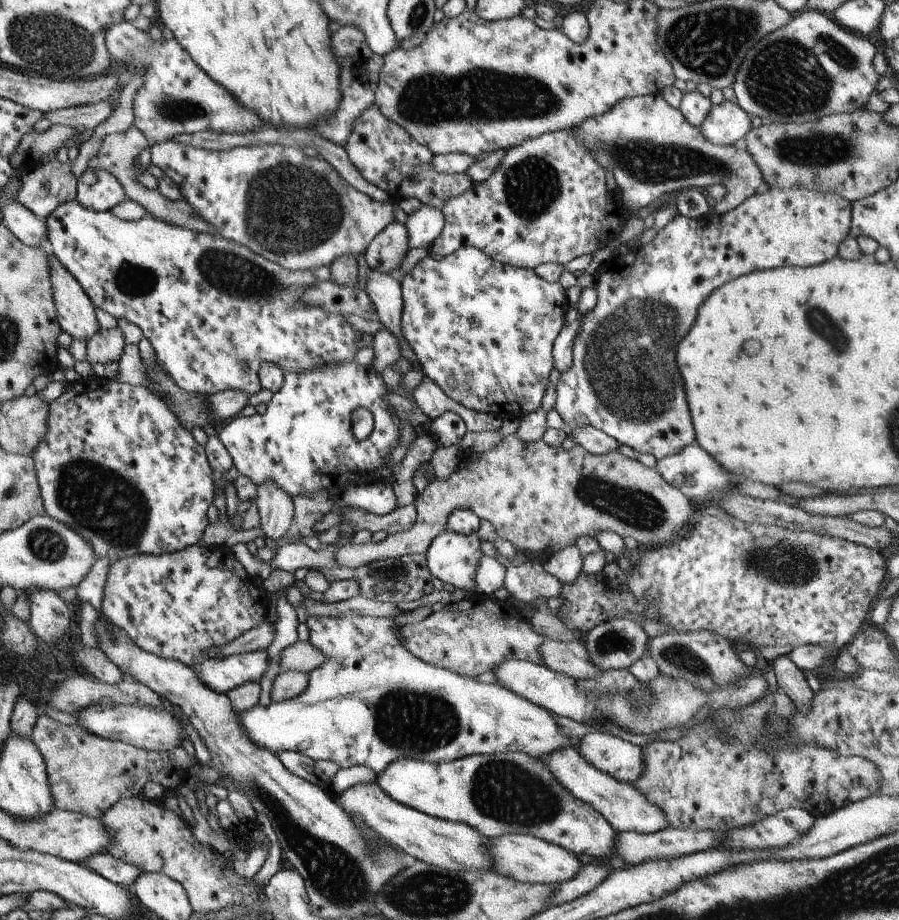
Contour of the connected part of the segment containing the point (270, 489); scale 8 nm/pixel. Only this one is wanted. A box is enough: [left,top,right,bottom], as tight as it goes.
[254,479,294,540]

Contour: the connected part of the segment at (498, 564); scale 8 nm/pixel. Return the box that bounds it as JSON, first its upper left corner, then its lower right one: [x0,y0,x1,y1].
[475,555,506,598]

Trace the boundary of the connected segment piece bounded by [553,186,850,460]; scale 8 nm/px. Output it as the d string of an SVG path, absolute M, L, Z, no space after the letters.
M793 186L790 189L763 188L754 195L748 196L741 204L735 206L727 212L713 213L696 219L690 219L683 215L677 215L660 228L653 238L640 247L629 248L625 254L613 252L609 258L600 264L593 273L596 301L594 307L585 314L578 324L577 332L572 340L570 351L572 354L572 363L570 367L562 373L559 373L555 385L555 403L554 408L561 420L565 424L565 429L570 430L574 427L592 426L597 430L603 431L606 435L612 436L619 445L625 444L639 453L651 454L656 460L677 454L681 449L695 442L693 425L691 422L689 407L685 402L685 392L683 392L683 380L677 372L675 366L675 346L679 344L681 336L685 336L695 320L697 309L700 304L709 296L709 293L719 288L727 281L743 276L744 274L774 269L775 267L794 266L808 267L821 264L831 260L837 255L837 246L848 235L850 229L850 201L841 199L830 192L817 192L813 188Z

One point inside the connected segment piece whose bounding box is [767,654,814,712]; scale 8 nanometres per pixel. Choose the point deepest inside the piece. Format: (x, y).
(790, 679)

